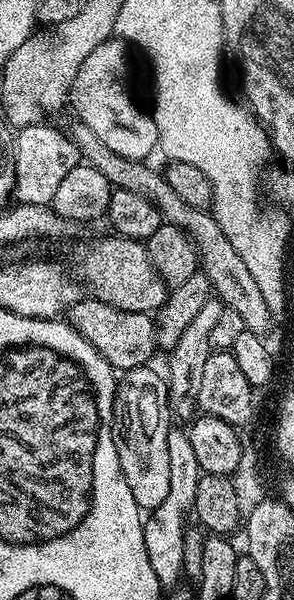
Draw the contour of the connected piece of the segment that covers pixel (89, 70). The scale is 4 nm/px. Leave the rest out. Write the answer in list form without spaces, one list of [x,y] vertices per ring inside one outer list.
[[[109,39],[86,55],[72,84],[70,109],[76,112],[79,121],[94,131],[94,135],[98,135],[98,139],[102,139],[102,143],[106,143],[106,147],[110,147],[110,151],[114,151],[114,155],[144,161],[152,152],[157,152],[160,136],[151,112],[144,110],[143,113],[128,94],[128,57],[124,49],[125,42]]]

